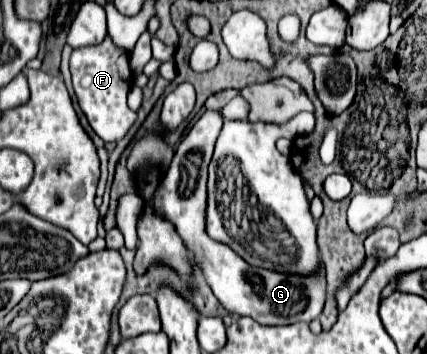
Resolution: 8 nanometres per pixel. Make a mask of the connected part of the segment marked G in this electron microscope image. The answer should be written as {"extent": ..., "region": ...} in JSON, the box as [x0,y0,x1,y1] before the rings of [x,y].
{"extent":[146,110,326,326],"region":[[[206,110],[200,120],[192,126],[186,138],[176,146],[174,160],[158,184],[154,196],[146,200],[158,216],[166,218],[180,238],[190,246],[198,264],[204,270],[204,278],[210,284],[212,292],[220,300],[220,304],[240,316],[250,316],[258,324],[264,326],[280,326],[280,324],[296,324],[296,322],[312,322],[320,316],[326,300],[326,274],[324,264],[320,262],[316,274],[310,278],[272,272],[266,268],[254,268],[246,264],[230,246],[212,240],[204,230],[204,212],[206,212],[206,178],[208,164],[212,160],[214,142],[224,126],[224,116],[218,110]]]}

